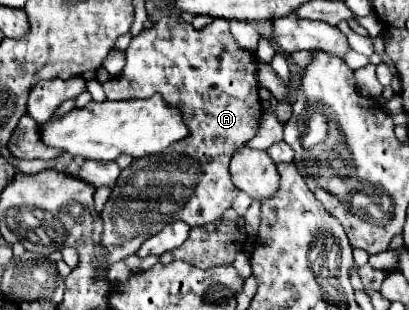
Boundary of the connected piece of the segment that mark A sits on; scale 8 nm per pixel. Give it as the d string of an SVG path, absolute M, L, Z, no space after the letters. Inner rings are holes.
M169 16L155 22L151 28L143 28L125 50L127 64L123 68L123 76L119 80L111 80L103 84L103 90L109 100L129 100L129 98L149 98L153 94L161 94L171 106L183 112L185 124L189 126L189 136L181 142L175 142L157 158L135 160L129 168L121 172L113 192L101 212L103 218L103 236L101 246L107 250L105 262L97 266L97 278L107 280L107 270L111 264L131 256L141 248L141 244L161 232L169 222L183 220L189 226L205 226L209 222L217 222L225 210L231 208L233 198L237 196L237 188L231 182L229 160L231 156L243 148L259 128L261 100L259 100L259 80L257 80L257 64L255 54L237 46L229 32L229 22L215 18L203 30L195 30L191 22L183 22L179 16Z

